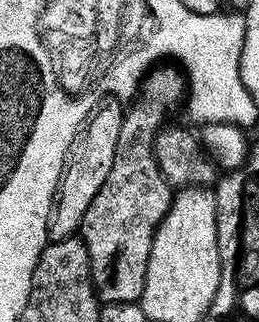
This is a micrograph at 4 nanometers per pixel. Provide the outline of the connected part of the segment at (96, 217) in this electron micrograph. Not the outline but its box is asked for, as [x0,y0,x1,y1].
[79,65,187,304]

